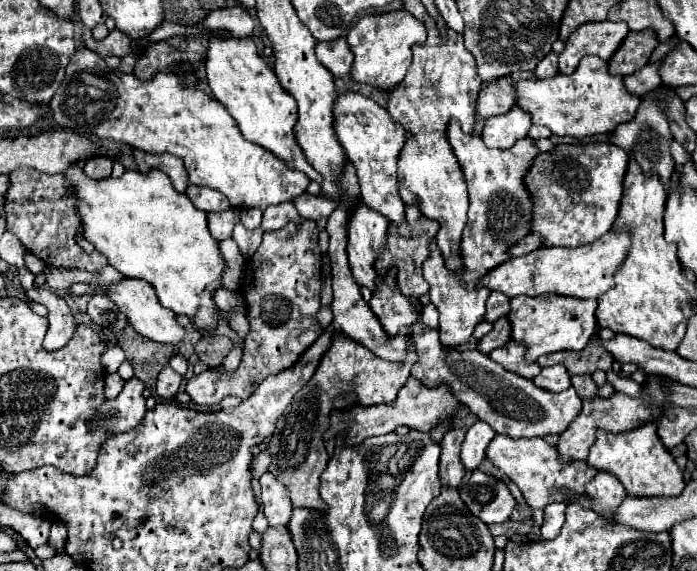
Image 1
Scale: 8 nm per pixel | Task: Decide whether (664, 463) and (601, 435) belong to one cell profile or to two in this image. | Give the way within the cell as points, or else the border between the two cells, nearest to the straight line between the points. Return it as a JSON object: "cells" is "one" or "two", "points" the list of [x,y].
{"cells":"one","points":[[631,457],[626,454],[606,451]]}

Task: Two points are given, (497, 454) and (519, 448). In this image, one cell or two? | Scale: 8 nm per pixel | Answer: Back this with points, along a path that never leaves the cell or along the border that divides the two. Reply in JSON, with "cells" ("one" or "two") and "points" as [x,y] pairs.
{"cells":"one","points":[[497,453]]}

